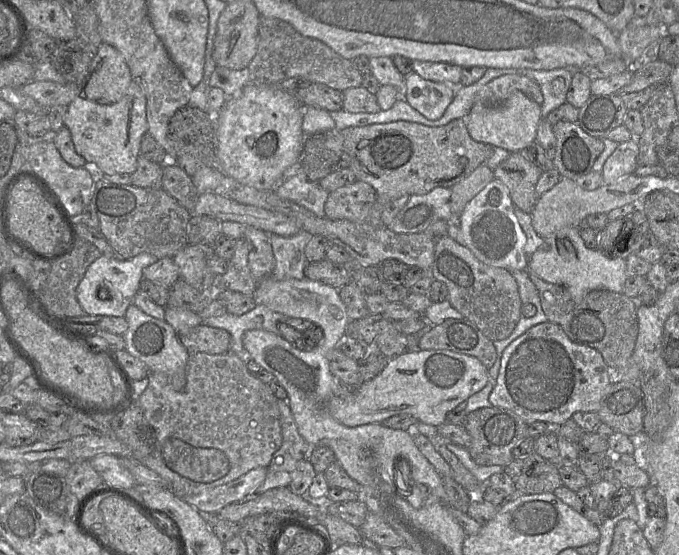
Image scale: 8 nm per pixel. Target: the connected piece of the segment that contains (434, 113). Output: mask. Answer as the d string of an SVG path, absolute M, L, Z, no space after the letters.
M412 71L404 76L404 99L429 120L439 119L452 102L455 87L423 79Z

